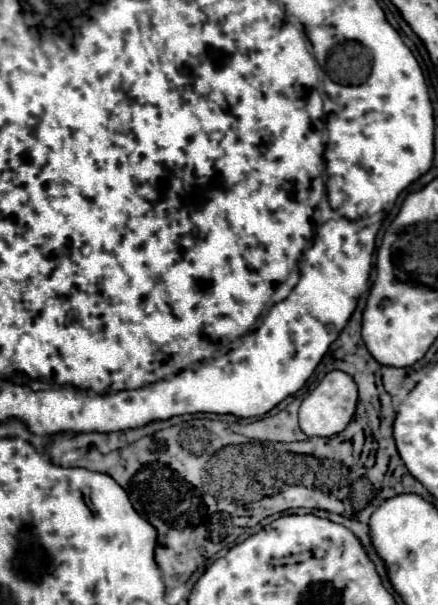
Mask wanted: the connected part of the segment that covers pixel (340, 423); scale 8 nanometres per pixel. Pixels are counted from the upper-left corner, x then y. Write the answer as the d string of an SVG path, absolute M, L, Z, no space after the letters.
M341 370L329 372L319 386L301 402L299 408L299 426L307 436L335 436L339 434L353 418L357 406L357 384L353 378Z

